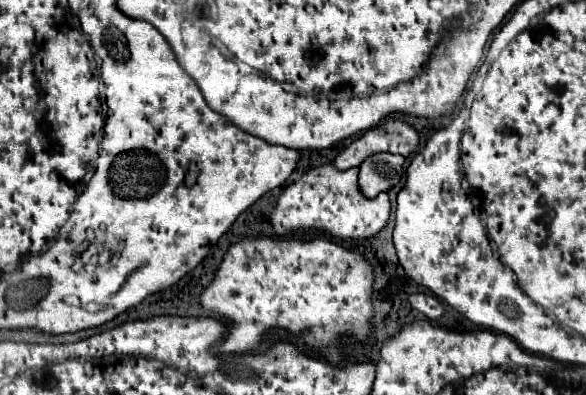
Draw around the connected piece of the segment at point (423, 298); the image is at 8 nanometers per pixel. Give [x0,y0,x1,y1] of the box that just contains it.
[408,293,444,321]

